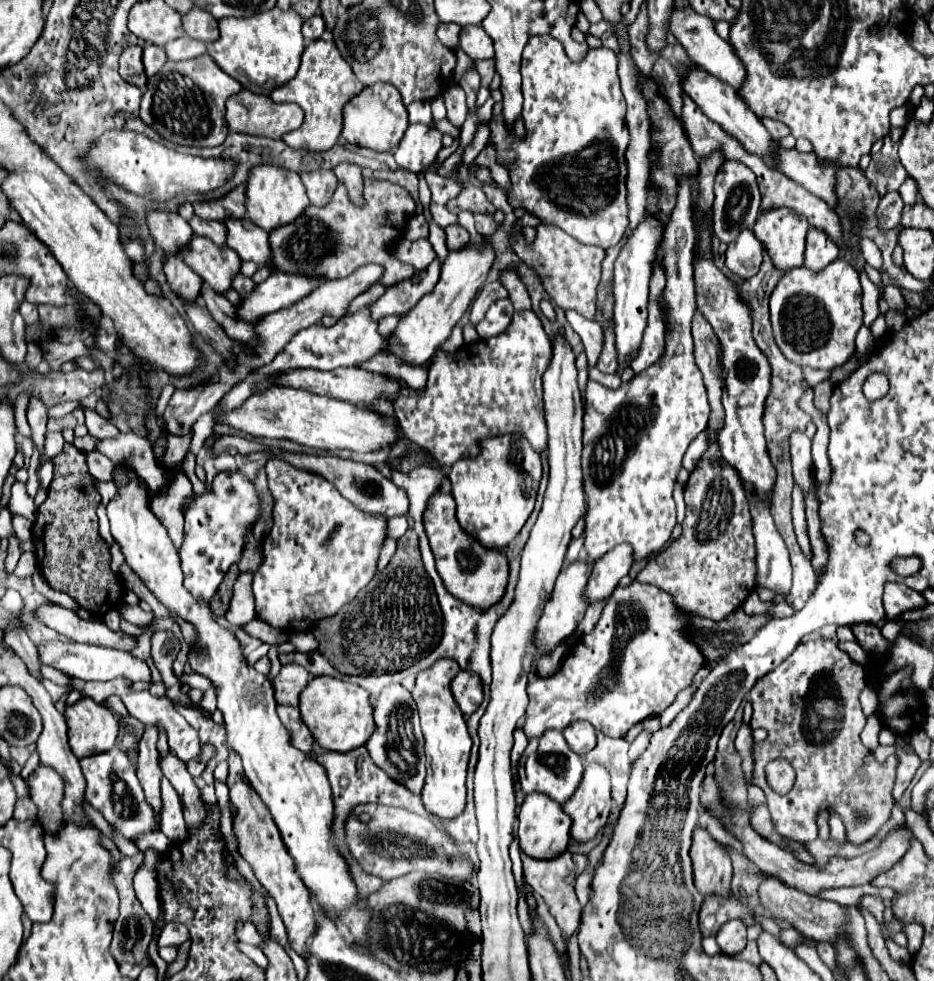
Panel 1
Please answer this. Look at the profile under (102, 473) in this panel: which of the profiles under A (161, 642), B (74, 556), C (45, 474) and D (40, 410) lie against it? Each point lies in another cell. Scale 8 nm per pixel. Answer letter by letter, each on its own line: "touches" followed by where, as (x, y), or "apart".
A: apart
B: touches (88, 467)
C: apart
D: apart

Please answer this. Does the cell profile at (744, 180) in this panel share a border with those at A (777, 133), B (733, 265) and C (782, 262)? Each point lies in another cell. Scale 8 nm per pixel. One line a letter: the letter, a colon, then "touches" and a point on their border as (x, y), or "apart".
A: apart
B: touches (739, 234)
C: touches (756, 220)

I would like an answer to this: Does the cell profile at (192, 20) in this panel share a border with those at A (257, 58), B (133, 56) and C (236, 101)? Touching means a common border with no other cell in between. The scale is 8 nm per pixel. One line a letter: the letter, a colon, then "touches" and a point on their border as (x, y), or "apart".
A: touches (218, 32)
B: apart
C: apart

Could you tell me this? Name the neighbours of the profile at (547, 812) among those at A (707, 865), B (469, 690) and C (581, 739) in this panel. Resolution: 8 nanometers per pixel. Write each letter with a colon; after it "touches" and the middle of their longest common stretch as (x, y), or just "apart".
A: apart
B: apart
C: apart

